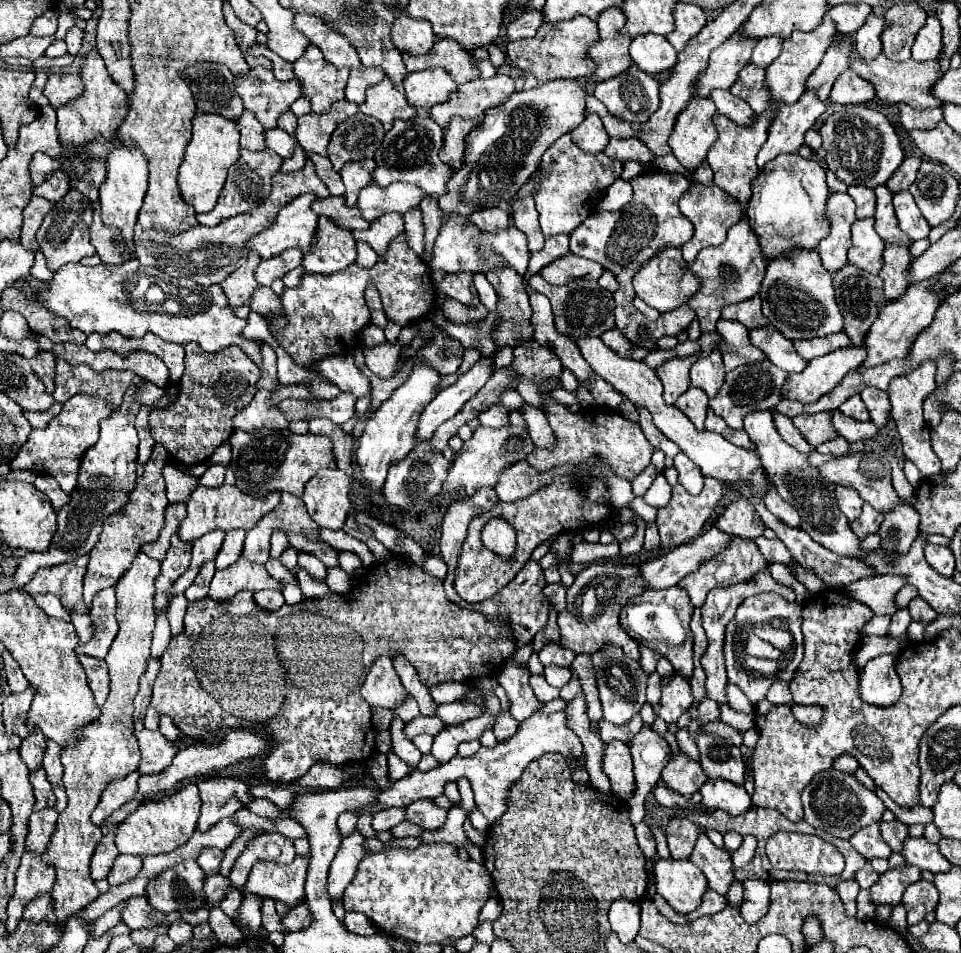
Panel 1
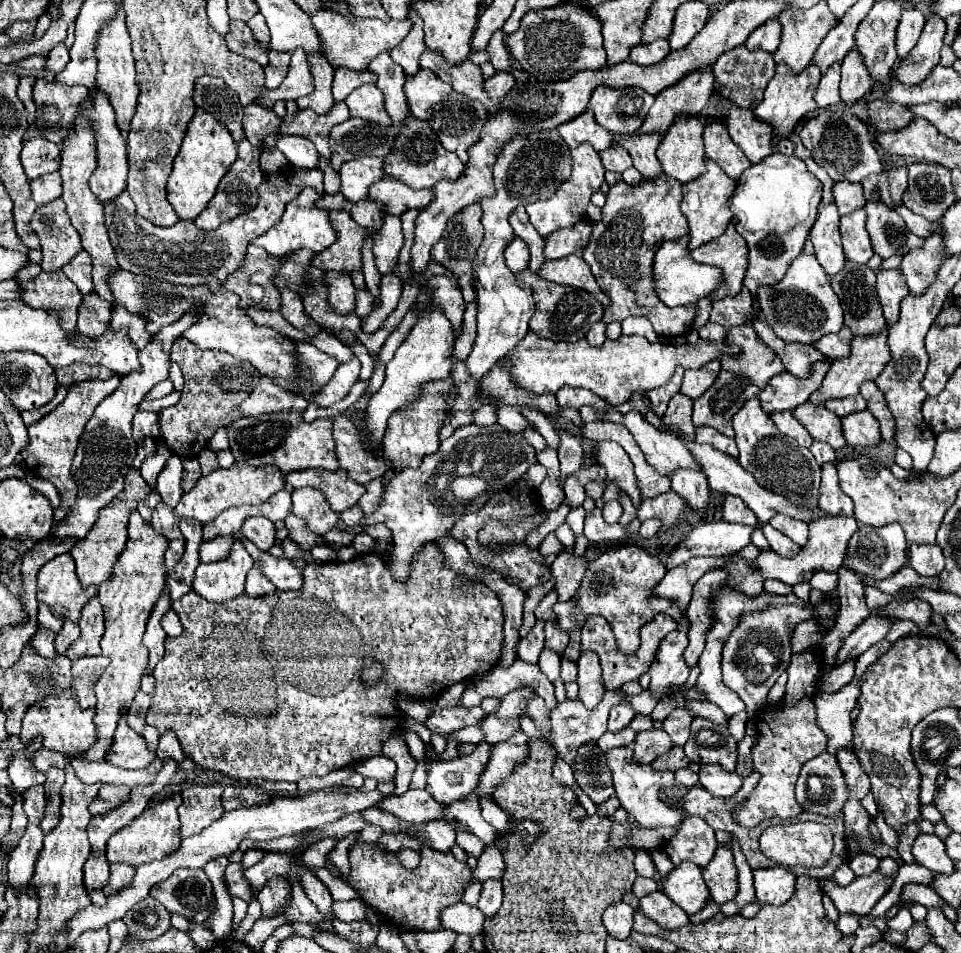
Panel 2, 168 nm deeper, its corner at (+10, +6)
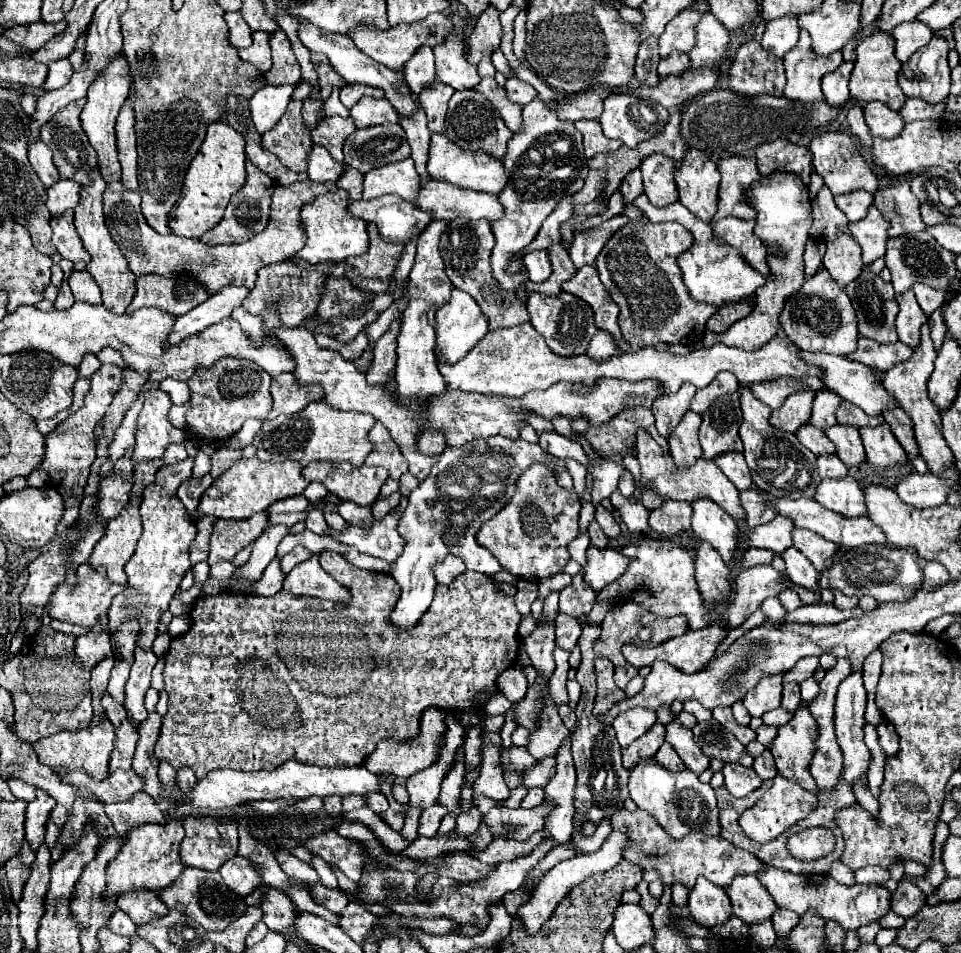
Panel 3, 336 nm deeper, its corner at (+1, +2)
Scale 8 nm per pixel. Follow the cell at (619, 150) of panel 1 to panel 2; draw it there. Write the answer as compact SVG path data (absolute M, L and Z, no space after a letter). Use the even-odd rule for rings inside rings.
M613 144L613 148L607 148L607 150L599 152L599 156L601 156L601 162L603 162L605 170L617 172L617 174L625 172L625 170L631 168L631 164L633 164L633 162L629 160L629 154L627 154L619 144Z

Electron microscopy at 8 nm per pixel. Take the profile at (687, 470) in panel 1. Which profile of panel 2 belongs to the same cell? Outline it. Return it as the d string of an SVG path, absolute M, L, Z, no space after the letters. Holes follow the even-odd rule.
M681 470L671 476L673 492L677 492L693 512L705 512L709 506L709 486L701 472Z

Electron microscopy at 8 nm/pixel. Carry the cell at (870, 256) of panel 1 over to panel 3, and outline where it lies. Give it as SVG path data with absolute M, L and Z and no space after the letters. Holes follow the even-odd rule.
M872 206L868 210L868 216L864 220L848 224L848 230L852 232L854 240L862 248L864 266L870 266L876 258L884 256L888 228L890 228L890 224L882 218L882 214L876 210L876 206Z

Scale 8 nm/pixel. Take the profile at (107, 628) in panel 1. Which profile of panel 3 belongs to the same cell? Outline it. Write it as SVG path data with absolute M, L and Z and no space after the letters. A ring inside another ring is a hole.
M102 616L88 634L76 638L74 652L86 670L92 670L100 660L112 656L112 646L110 646L110 636L106 632L106 624L108 624L108 618Z

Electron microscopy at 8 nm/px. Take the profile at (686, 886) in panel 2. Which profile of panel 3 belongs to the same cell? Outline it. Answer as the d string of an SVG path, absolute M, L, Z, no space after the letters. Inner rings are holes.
M704 876L698 878L694 888L690 888L688 892L688 910L690 916L706 928L726 922L732 914L732 906L726 898L724 888L718 888Z

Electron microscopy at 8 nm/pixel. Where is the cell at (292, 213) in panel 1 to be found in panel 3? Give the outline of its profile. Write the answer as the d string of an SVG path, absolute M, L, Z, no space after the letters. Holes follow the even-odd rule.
M346 190L322 194L322 196L314 198L314 202L302 206L300 218L302 218L302 228L306 234L306 244L300 252L294 254L294 258L306 260L308 264L318 264L318 262L326 262L326 260L340 262L348 256L364 254L368 248L366 222L346 214L346 206L348 206L348 192Z

